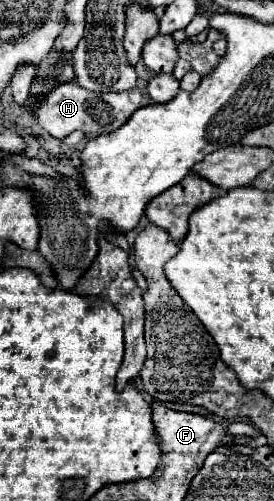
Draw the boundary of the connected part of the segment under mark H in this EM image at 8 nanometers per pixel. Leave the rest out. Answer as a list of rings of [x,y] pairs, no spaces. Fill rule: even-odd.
[[[67,81],[63,85],[53,87],[33,105],[33,117],[55,139],[65,139],[75,129],[81,129],[87,135],[101,135],[119,129],[131,117],[133,111],[149,103],[151,99],[147,97],[147,93],[139,89],[131,89],[123,93],[93,93],[79,87],[75,81]]]

